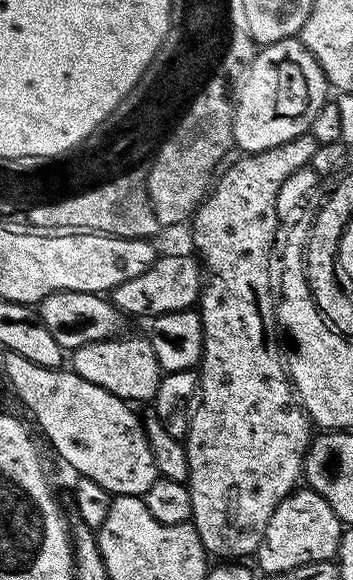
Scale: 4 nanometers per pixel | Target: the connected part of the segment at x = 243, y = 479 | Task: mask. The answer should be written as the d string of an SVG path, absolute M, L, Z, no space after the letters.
M310 134L291 138L288 142L274 146L272 149L261 152L244 154L241 161L234 164L226 174L215 181L214 187L205 196L203 204L196 209L191 217L192 244L197 248L199 259L207 272L206 287L202 292L202 299L198 304L198 311L202 318L202 330L204 331L204 349L198 365L198 403L191 413L188 422L188 434L186 447L188 449L188 478L187 486L190 490L190 502L192 503L191 523L196 529L200 545L209 557L222 557L225 561L236 562L242 557L251 557L260 548L262 538L266 534L266 522L270 522L270 514L278 510L278 506L289 494L301 483L304 471L304 457L308 455L308 445L314 436L314 428L308 419L307 412L300 407L294 399L292 381L286 371L285 361L280 360L280 348L276 345L276 332L272 329L272 247L276 244L276 232L281 231L280 219L278 218L278 190L286 183L286 178L297 170L309 167L314 158L314 150L317 142Z

